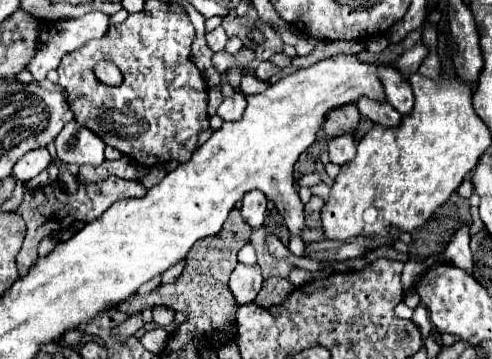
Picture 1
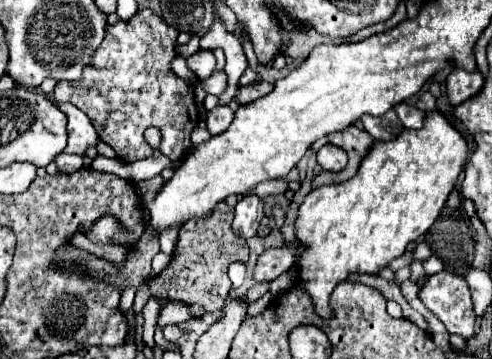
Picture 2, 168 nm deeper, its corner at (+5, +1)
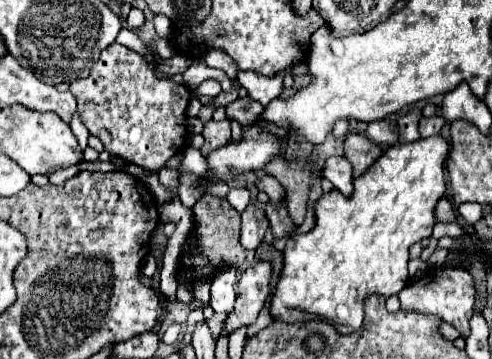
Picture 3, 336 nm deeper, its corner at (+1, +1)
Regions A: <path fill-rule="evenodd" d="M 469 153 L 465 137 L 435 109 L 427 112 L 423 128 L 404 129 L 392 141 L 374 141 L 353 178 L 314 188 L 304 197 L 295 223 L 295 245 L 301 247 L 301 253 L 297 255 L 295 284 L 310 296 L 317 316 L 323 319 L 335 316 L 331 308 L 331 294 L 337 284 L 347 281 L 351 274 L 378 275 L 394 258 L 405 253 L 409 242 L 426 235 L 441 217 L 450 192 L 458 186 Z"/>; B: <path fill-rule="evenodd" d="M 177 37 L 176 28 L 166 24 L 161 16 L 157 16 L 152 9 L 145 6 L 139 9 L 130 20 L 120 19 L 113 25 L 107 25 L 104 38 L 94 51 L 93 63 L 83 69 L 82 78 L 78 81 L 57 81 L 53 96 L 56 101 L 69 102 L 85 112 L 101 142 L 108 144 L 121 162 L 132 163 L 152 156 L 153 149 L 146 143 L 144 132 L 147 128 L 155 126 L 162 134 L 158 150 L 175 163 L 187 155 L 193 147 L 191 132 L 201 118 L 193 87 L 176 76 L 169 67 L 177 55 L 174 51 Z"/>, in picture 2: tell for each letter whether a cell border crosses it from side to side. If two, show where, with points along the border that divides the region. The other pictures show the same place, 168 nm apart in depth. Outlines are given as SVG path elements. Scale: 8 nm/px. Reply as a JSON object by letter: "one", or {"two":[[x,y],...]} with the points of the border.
{"A":"one","B":"one"}

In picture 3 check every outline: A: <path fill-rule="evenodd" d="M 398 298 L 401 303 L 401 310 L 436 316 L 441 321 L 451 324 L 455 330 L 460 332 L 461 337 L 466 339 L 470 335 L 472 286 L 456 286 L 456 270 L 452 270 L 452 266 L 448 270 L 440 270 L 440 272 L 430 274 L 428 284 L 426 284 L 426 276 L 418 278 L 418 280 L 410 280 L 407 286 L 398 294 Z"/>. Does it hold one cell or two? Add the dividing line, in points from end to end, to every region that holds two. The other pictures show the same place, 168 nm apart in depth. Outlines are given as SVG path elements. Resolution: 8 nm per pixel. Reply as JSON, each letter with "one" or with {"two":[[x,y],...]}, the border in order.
{"A":"one"}

